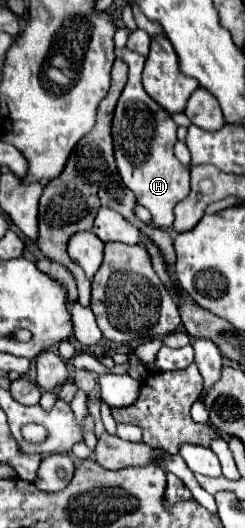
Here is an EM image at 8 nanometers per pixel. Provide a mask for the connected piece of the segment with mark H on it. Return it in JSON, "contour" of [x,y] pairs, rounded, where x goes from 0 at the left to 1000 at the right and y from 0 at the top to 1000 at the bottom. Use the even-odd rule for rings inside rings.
{"contour":[[[469,91],[478,110],[494,110],[527,125],[527,152],[502,167],[453,231],[461,258],[461,288],[486,333],[502,348],[551,367],[559,386],[592,390],[616,402],[616,420],[641,432],[690,432],[714,417],[706,394],[771,367],[771,326],[780,314],[739,311],[706,295],[706,277],[722,269],[722,235],[698,216],[665,208],[576,163],[576,136],[592,121],[592,106],[527,95]]]}

